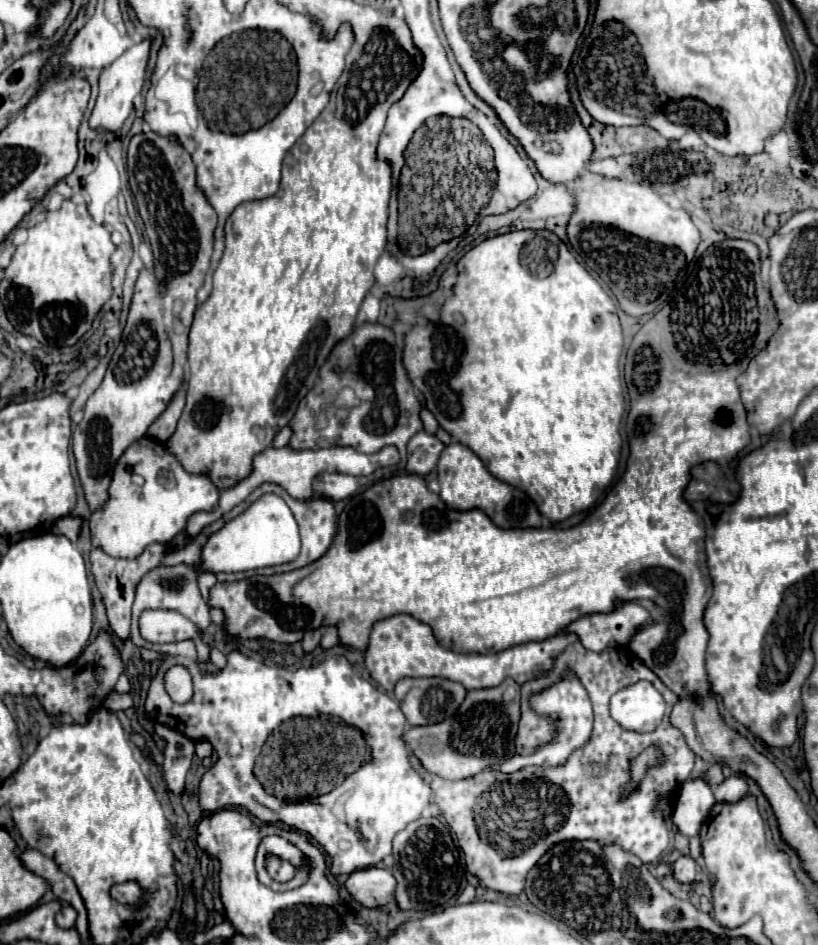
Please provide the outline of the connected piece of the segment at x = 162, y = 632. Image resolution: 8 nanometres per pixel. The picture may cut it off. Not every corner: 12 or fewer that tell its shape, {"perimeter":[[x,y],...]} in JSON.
{"perimeter":[[144,610],[140,634],[164,644],[194,640],[198,660],[210,658],[202,632],[175,611]]}

